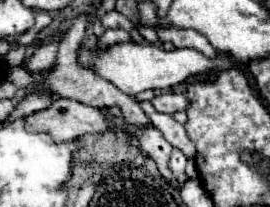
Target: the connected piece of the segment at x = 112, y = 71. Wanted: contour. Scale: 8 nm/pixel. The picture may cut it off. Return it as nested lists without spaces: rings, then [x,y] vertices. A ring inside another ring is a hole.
[[[122,43],[122,45],[112,45],[104,51],[80,49],[78,57],[84,67],[92,67],[94,73],[98,73],[106,81],[114,83],[120,91],[124,91],[130,97],[134,97],[136,93],[140,93],[144,89],[170,89],[174,85],[184,83],[186,79],[190,79],[194,75],[216,69],[214,61],[208,59],[206,55],[198,53],[196,49],[164,51],[160,45],[150,45],[150,43]]]

